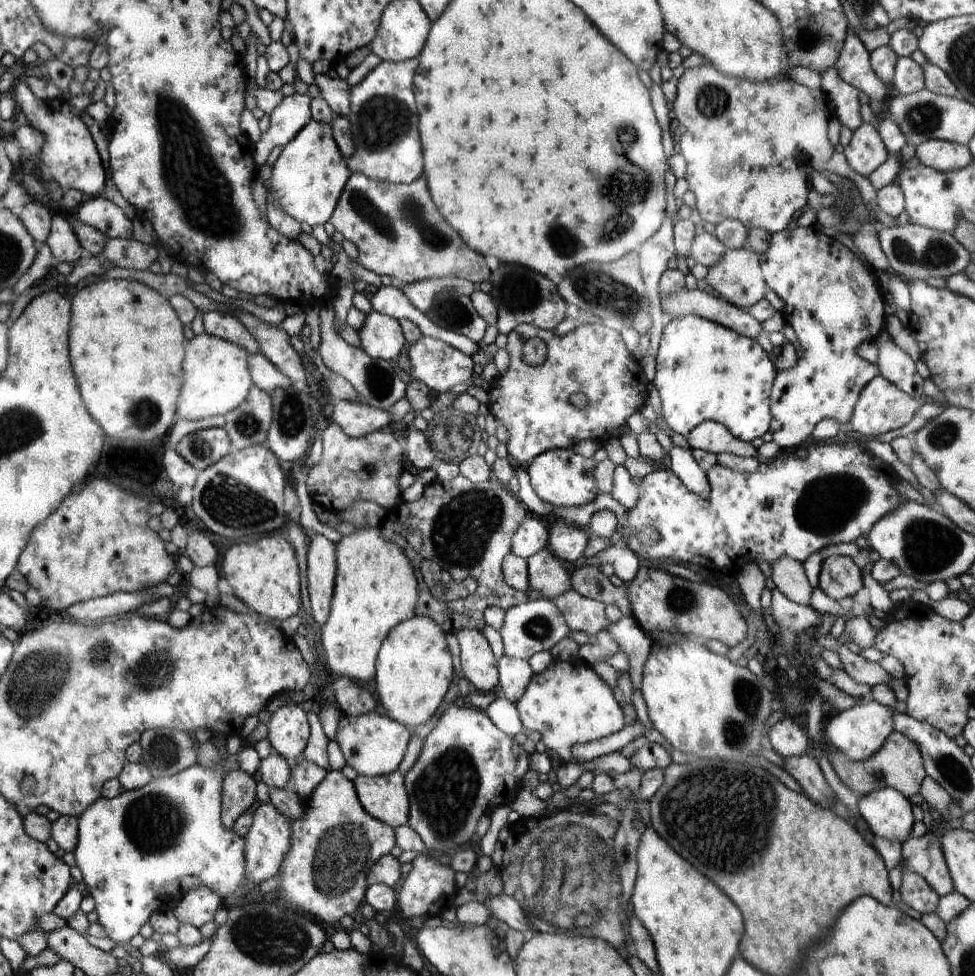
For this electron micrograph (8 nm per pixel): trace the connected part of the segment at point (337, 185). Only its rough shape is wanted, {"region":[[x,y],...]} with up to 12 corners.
{"region":[[313,118],[271,169],[299,223],[330,220],[352,173],[331,122]]}

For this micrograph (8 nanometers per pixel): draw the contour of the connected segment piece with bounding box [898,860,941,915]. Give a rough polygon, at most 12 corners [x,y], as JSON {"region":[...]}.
{"region":[[902,863],[901,900],[922,915],[935,912],[941,896]]}

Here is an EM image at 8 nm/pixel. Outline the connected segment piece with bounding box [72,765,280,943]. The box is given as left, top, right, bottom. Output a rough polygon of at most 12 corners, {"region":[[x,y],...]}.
{"region":[[194,765],[78,816],[98,923],[129,942],[198,886],[248,884],[224,768]]}

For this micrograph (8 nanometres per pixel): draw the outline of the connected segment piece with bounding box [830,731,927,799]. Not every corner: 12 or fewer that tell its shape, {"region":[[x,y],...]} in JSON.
{"region":[[893,731],[864,762],[830,756],[858,797],[890,786],[910,799],[927,776],[920,750]]}

